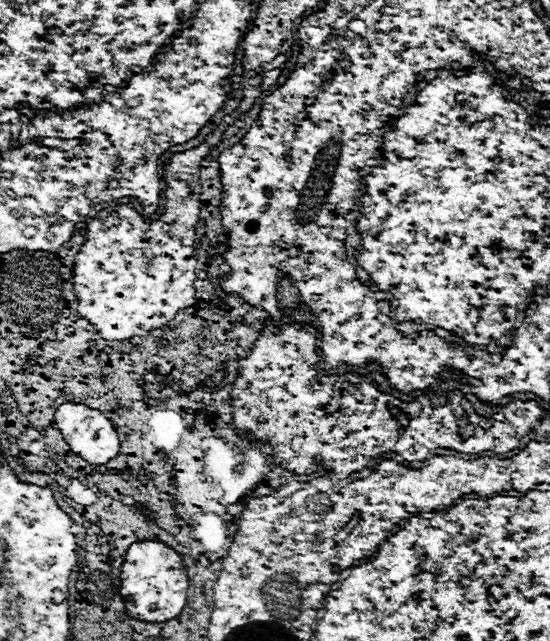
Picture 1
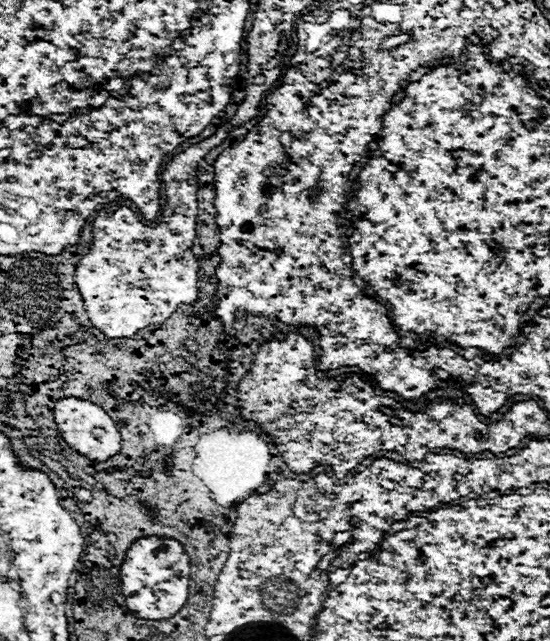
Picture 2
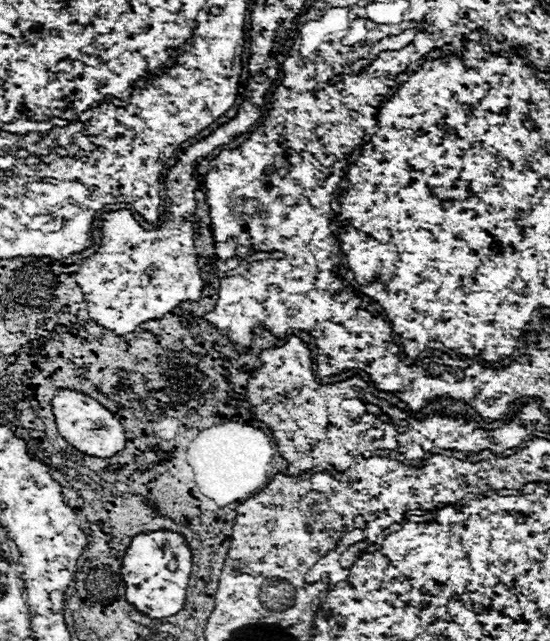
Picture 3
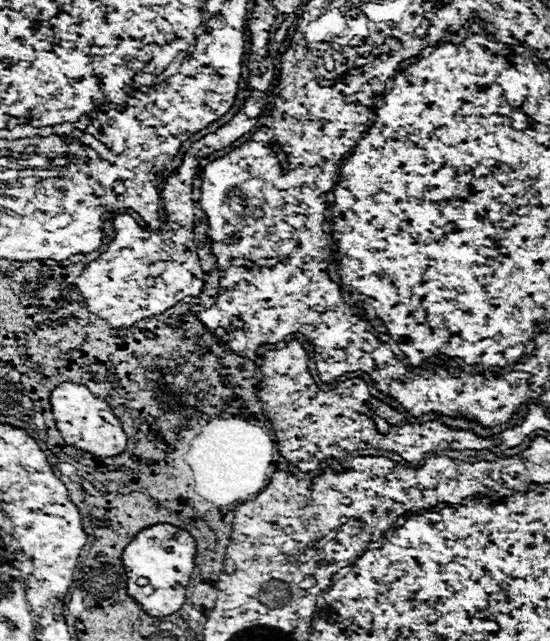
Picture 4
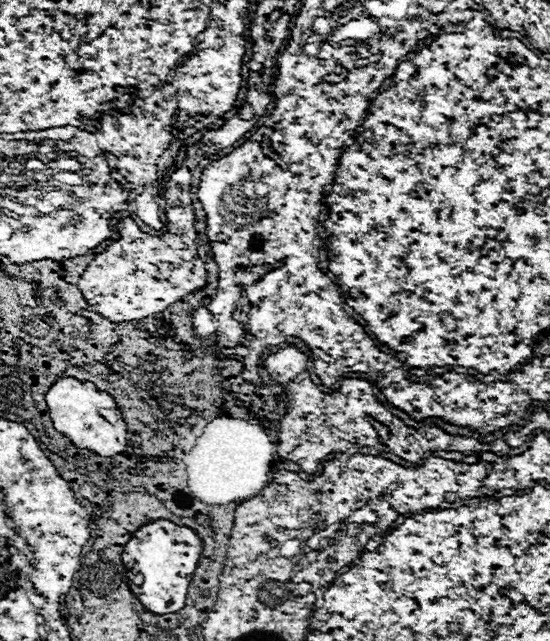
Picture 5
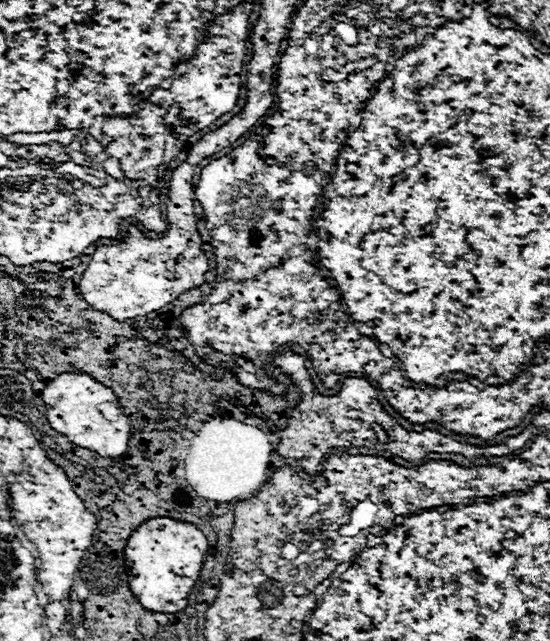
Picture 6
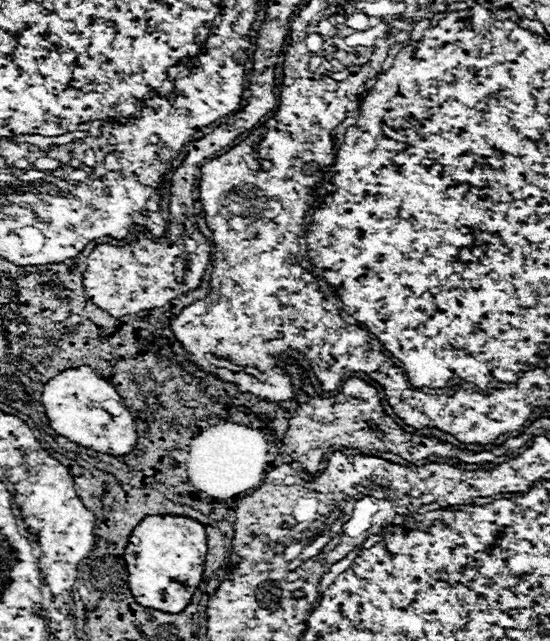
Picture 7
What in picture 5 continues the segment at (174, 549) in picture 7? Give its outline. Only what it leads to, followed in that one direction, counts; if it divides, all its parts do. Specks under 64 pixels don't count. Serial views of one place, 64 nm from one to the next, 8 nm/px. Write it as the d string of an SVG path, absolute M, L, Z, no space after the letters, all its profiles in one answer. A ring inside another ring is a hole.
M156 520L144 524L134 532L134 536L124 546L122 552L132 594L138 596L142 606L154 614L178 612L180 608L186 606L186 592L194 578L202 550L204 550L202 538L188 526L178 526L170 520ZM136 576L142 580L140 584L132 582Z

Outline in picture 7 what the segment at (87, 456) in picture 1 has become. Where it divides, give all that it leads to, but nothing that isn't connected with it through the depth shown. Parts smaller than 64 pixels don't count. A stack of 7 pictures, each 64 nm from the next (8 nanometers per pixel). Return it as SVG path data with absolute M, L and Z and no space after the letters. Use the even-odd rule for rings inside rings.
M90 366L70 368L50 378L44 384L42 404L54 432L70 442L112 456L124 456L136 446L138 436L130 410L124 406L116 388Z

